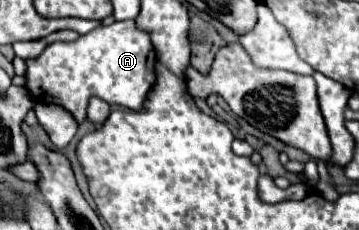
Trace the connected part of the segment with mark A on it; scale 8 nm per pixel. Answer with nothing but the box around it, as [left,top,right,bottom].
[26,19,156,123]

